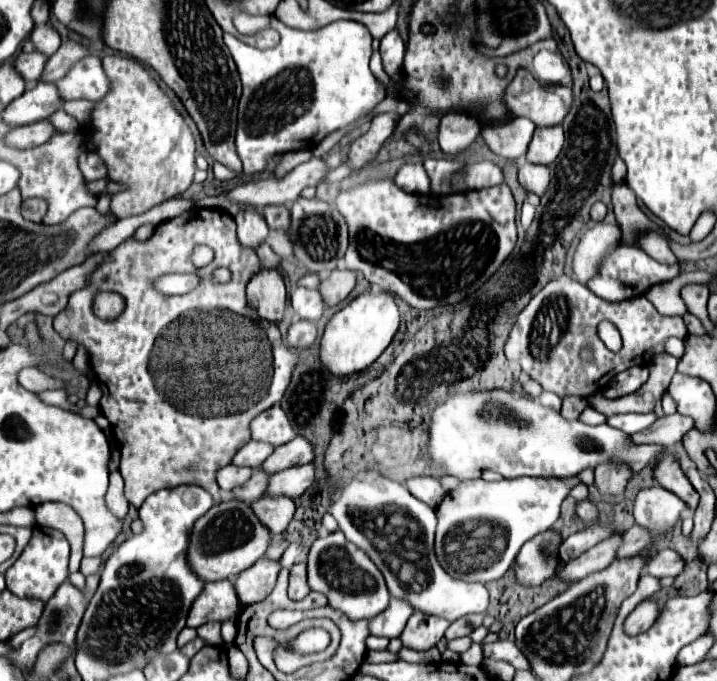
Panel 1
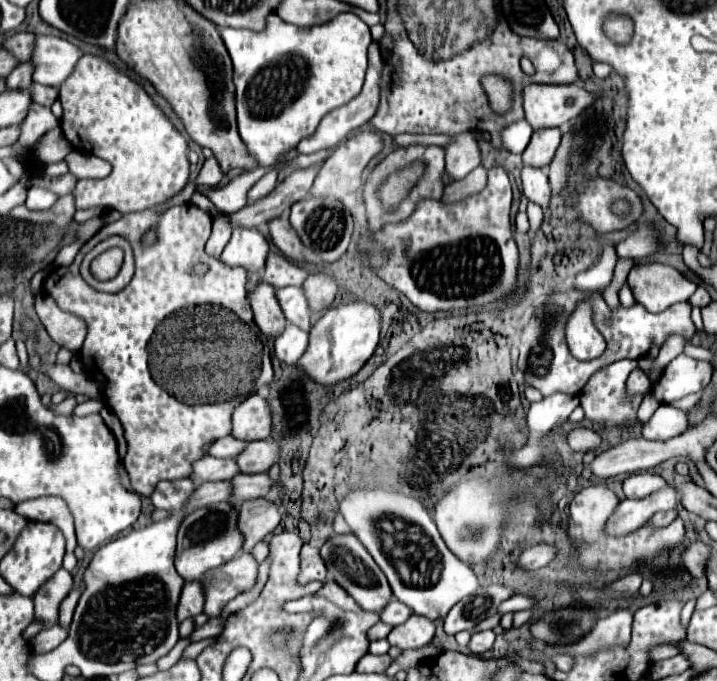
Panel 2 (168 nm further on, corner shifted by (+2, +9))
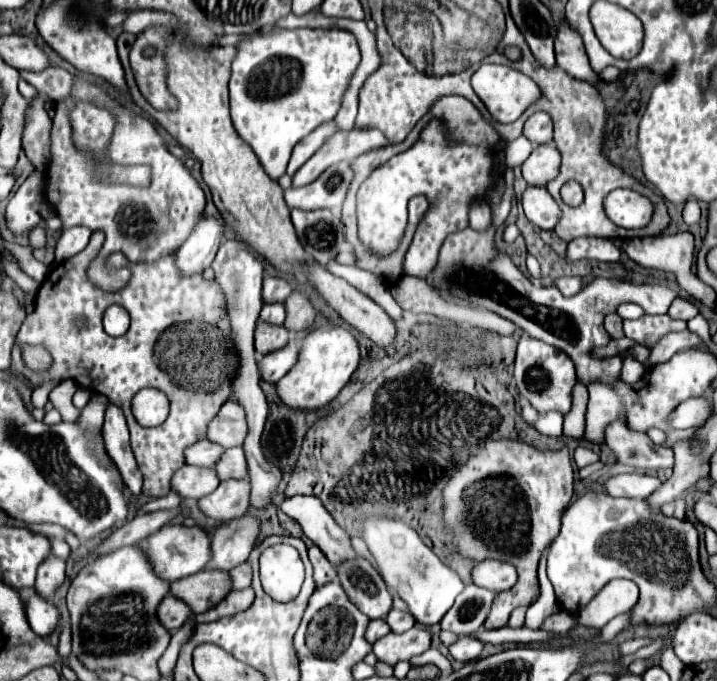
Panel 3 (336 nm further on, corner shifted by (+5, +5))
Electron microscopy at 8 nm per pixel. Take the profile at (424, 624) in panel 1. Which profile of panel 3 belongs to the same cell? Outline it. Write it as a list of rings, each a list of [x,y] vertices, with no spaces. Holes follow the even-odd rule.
[[[415,625],[407,633],[385,635],[383,639],[379,639],[373,645],[373,653],[375,653],[377,661],[395,665],[399,661],[407,661],[415,655],[425,653],[429,649],[429,645],[431,645],[431,633],[425,627]]]

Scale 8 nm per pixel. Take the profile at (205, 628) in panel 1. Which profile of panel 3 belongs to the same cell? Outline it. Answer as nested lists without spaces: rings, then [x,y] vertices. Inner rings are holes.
[[[203,569],[169,585],[169,593],[185,601],[195,615],[215,607],[229,593],[229,575],[225,571]]]

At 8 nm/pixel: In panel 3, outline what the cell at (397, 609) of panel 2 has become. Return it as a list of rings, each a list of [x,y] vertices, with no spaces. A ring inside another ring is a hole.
[[[391,609],[387,615],[387,623],[393,633],[405,633],[415,625],[415,619],[409,613],[403,613],[399,609]]]

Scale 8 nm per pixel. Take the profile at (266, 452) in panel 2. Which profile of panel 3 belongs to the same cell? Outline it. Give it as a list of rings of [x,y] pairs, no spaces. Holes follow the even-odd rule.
[[[243,447],[225,449],[223,455],[219,457],[217,465],[215,465],[215,471],[217,471],[217,477],[221,481],[225,481],[225,479],[243,479],[247,475],[247,461],[245,461]]]

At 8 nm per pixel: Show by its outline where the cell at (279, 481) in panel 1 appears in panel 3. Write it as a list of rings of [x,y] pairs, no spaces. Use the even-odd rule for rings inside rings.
[[[229,479],[219,483],[219,487],[199,499],[199,509],[215,519],[215,521],[229,521],[235,517],[245,515],[245,511],[249,509],[249,493],[251,493],[251,485],[247,479]]]

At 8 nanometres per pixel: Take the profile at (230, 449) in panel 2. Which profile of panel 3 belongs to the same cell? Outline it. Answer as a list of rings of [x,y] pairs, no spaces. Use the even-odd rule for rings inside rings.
[[[203,439],[185,449],[185,463],[197,465],[197,467],[215,467],[221,453],[223,453],[223,447]]]

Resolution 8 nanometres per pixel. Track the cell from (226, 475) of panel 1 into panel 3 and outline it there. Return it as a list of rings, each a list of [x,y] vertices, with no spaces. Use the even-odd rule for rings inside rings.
[[[183,465],[171,479],[171,489],[183,499],[201,499],[215,491],[217,485],[219,479],[215,475],[215,469],[207,467]]]

